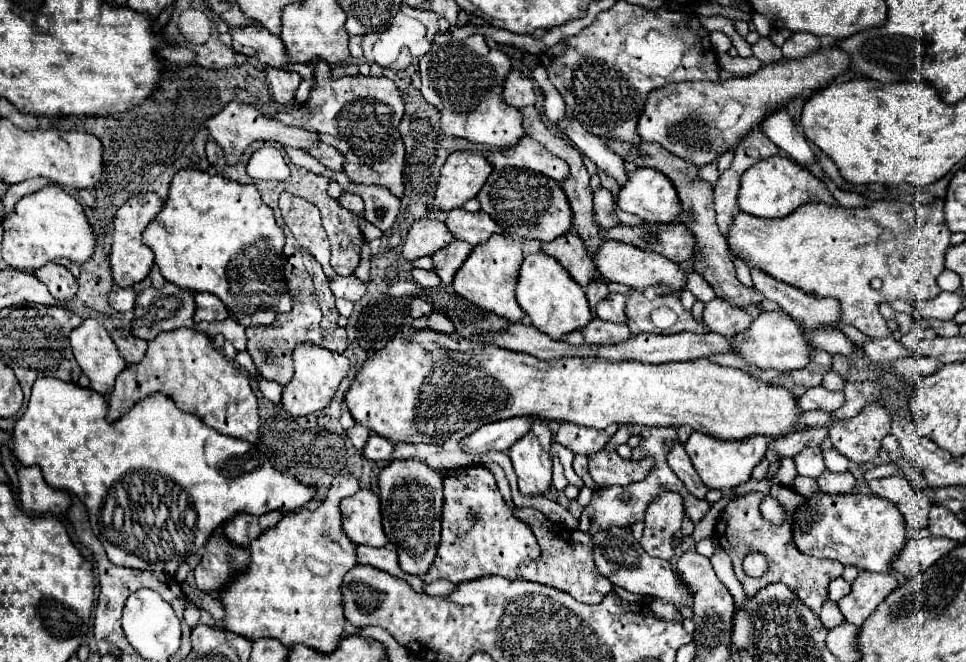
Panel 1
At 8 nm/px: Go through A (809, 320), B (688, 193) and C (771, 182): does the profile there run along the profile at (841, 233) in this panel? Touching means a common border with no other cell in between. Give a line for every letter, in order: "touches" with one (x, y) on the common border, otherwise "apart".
A: touches (801, 288)
B: touches (729, 246)
C: touches (787, 214)

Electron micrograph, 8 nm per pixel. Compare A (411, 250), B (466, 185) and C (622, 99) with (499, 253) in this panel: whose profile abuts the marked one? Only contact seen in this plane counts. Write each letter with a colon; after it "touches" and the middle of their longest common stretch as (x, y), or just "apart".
A: apart
B: apart
C: apart

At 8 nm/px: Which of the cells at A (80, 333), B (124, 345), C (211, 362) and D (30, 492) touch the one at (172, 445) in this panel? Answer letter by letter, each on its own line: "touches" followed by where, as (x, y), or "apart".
A: touches (97, 392)
B: apart
C: touches (181, 409)
D: touches (43, 478)

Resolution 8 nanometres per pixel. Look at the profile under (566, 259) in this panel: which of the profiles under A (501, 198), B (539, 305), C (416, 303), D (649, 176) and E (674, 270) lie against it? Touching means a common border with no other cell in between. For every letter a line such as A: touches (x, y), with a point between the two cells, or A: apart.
A: touches (558, 237)
B: touches (564, 268)
C: apart
D: apart
E: touches (596, 268)

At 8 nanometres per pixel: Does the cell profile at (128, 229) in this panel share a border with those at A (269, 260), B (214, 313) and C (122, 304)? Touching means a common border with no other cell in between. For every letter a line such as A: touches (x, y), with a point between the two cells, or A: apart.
A: touches (144, 230)
B: apart
C: touches (123, 286)

